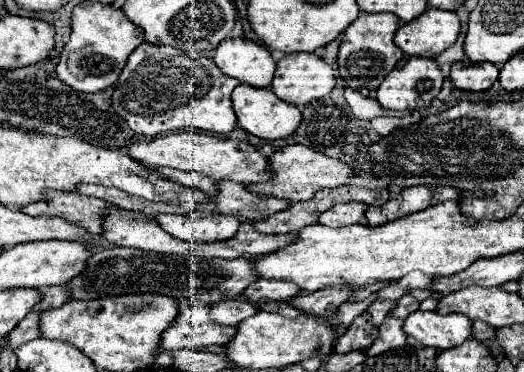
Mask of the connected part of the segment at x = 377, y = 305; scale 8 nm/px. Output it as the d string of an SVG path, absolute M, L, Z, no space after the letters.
M375 300L375 302L365 310L365 314L371 316L371 320L373 320L375 326L379 326L379 324L383 322L383 318L387 316L387 312L389 312L395 304L397 304L395 300Z

